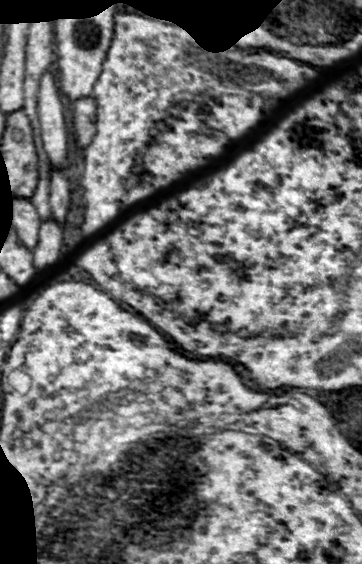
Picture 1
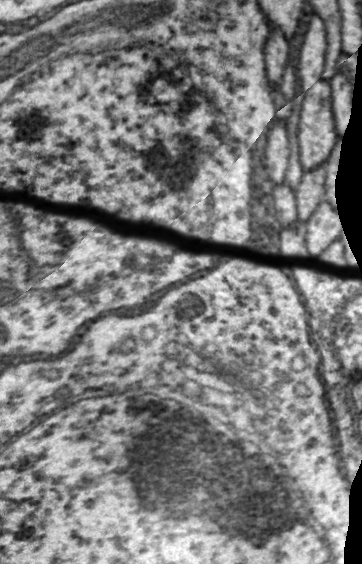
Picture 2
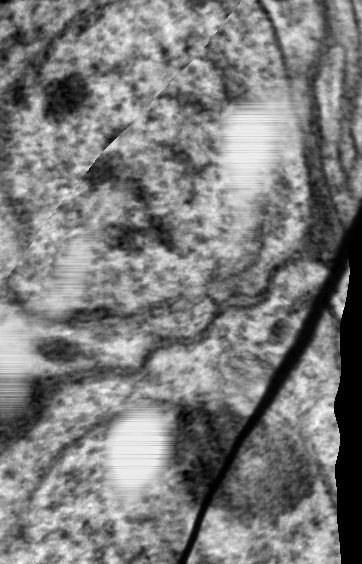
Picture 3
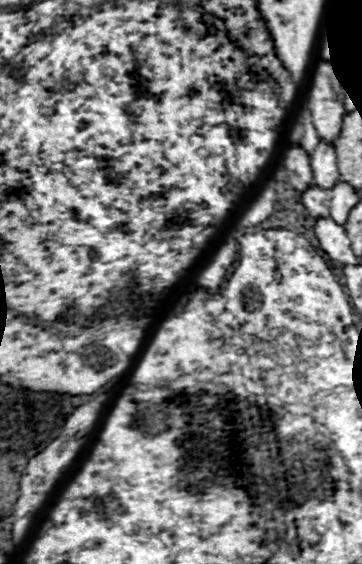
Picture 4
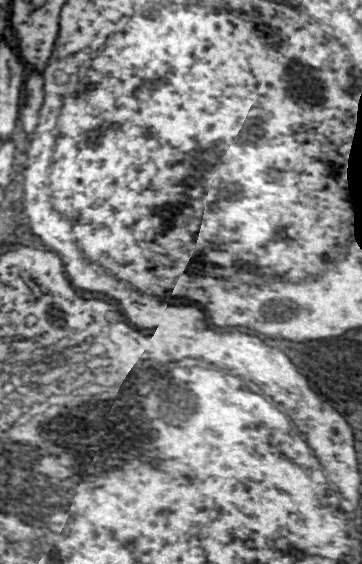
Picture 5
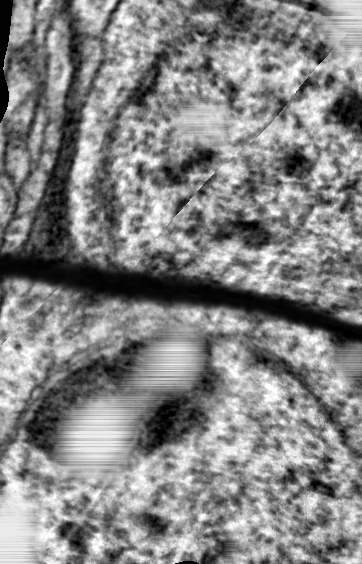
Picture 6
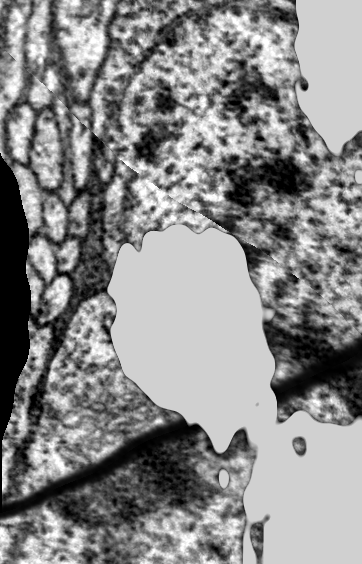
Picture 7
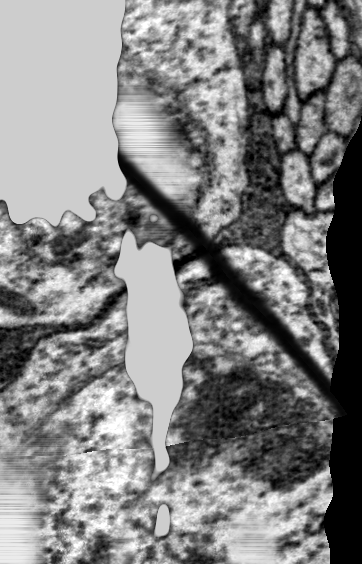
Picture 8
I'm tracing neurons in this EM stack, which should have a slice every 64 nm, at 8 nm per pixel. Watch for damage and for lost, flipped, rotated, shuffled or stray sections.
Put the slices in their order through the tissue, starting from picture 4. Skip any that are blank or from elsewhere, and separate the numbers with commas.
4, 7, 5, 3, 6, 1, 2, 8

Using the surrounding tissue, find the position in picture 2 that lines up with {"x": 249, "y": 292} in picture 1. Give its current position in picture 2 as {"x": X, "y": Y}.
{"x": 82, "y": 255}

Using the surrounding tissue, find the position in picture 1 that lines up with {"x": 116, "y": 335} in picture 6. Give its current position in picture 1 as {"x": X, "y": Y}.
{"x": 107, "y": 448}

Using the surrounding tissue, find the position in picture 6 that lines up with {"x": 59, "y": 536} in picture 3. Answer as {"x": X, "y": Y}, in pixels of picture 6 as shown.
{"x": 317, "y": 489}

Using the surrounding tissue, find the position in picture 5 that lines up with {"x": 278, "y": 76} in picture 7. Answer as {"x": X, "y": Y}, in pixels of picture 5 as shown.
{"x": 229, "y": 67}

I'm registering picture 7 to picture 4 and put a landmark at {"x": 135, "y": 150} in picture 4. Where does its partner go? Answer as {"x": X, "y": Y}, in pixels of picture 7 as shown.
{"x": 256, "y": 155}

